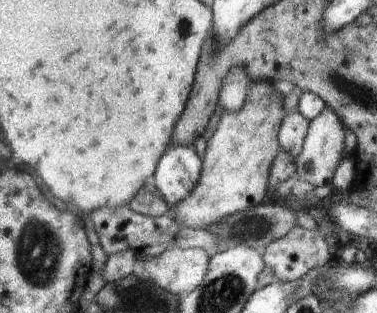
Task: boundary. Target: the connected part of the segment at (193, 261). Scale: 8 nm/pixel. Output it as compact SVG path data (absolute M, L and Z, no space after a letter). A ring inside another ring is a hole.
M173 248L167 249L167 251L163 251L163 253L159 253L159 255L155 255L155 257L149 257L149 259L145 259L140 266L137 266L137 270L135 271L135 275L139 277L139 279L143 279L143 281L149 281L149 283L155 283L157 287L161 287L165 291L169 291L169 293L173 293L173 295L179 295L179 293L191 293L200 283L203 281L203 277L207 273L208 263L210 256L208 253L201 248Z

